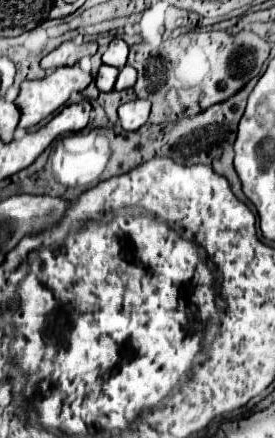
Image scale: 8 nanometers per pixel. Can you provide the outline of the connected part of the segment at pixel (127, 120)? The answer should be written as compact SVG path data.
M131 100L119 106L119 120L123 130L139 130L147 120L151 112L151 102L147 100Z

